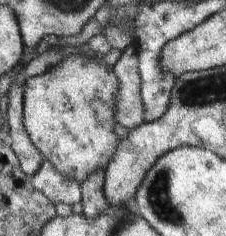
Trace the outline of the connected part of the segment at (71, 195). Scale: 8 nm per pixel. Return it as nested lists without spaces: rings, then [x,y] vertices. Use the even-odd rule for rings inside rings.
[[[44,160],[41,168],[31,177],[31,184],[55,205],[67,204],[73,207],[82,202],[82,185],[57,172],[49,160]]]

